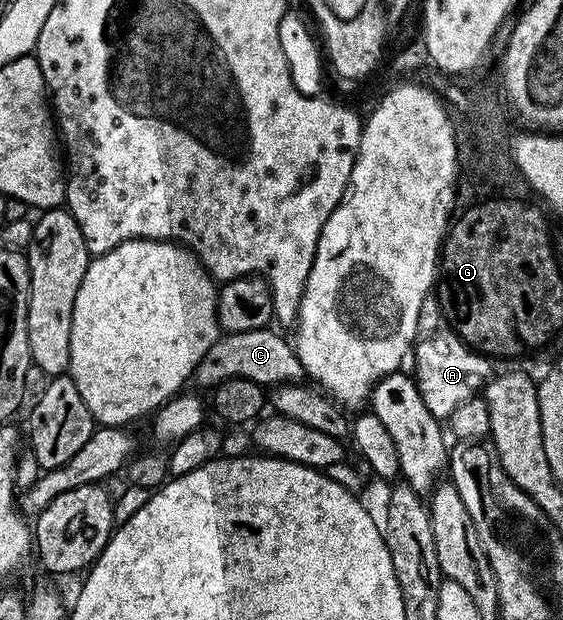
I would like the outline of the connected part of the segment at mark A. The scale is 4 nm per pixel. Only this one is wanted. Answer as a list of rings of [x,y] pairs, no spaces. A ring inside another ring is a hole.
[[[434,332],[416,343],[411,354],[411,374],[419,388],[419,396],[423,396],[423,404],[427,404],[427,412],[438,420],[448,420],[455,408],[482,393],[485,383],[491,378],[490,359],[470,348],[456,334],[441,333]]]

